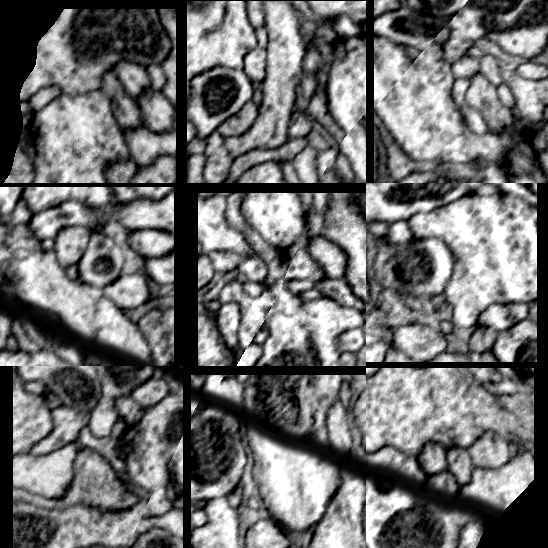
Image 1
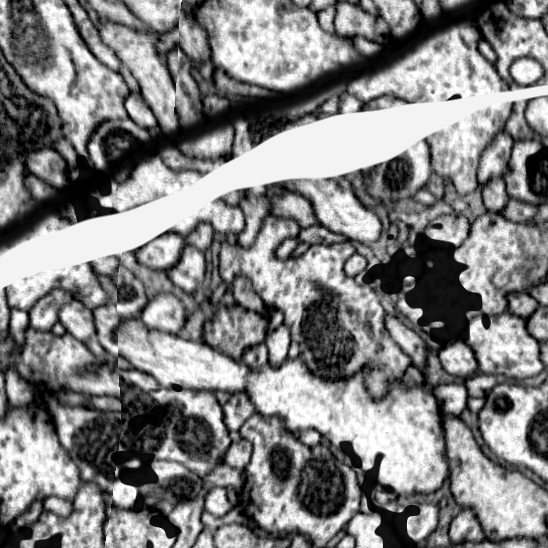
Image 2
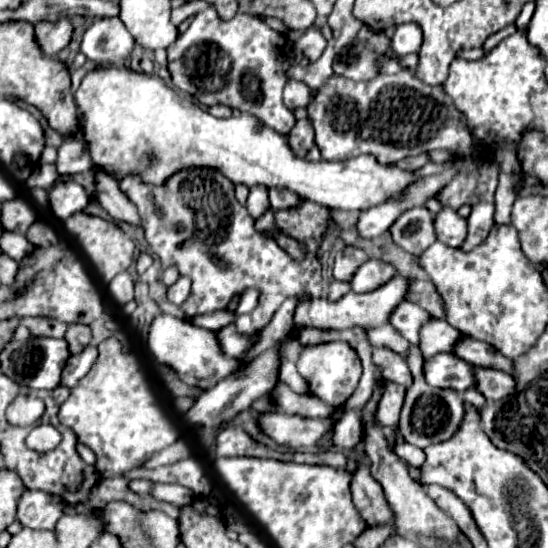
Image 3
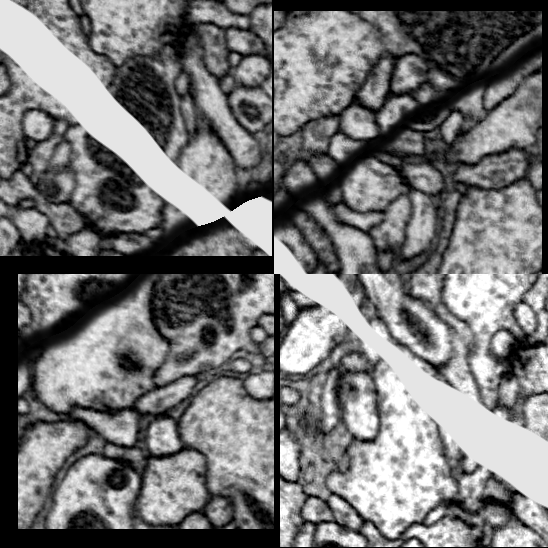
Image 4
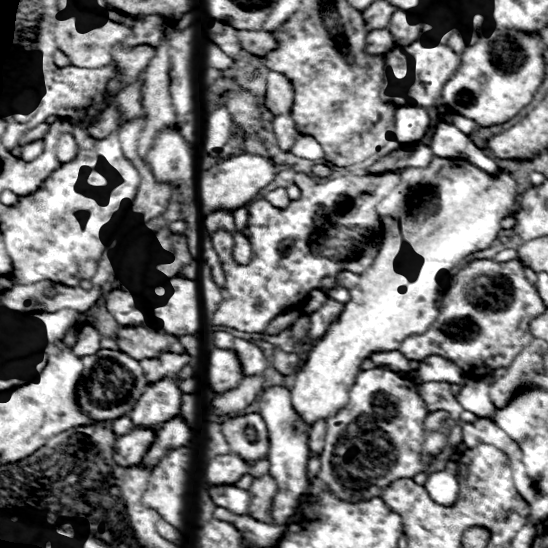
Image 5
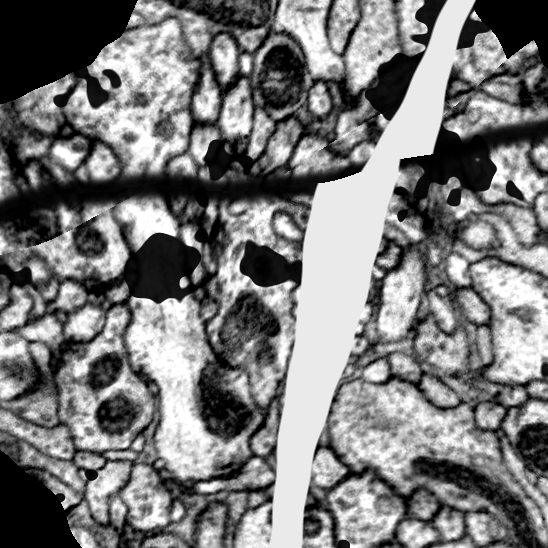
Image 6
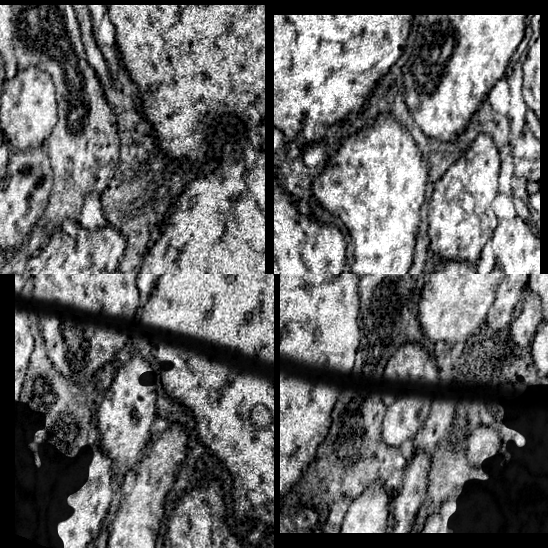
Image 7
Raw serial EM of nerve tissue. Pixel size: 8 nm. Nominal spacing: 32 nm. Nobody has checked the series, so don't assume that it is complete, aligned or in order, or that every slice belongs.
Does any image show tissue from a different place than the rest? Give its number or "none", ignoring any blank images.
7

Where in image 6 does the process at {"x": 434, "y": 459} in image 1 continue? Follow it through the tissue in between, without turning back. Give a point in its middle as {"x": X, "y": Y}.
{"x": 424, "y": 505}

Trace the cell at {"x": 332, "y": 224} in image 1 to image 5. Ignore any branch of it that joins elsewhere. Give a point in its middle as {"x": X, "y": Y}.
{"x": 235, "y": 182}

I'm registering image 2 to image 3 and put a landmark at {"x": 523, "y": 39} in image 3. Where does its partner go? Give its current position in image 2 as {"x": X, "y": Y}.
{"x": 2, "y": 516}

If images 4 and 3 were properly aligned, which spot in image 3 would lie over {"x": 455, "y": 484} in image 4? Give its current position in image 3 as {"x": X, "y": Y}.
{"x": 119, "y": 472}

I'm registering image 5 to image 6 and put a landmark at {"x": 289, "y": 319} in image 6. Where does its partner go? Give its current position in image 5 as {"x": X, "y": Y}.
{"x": 303, "y": 197}

